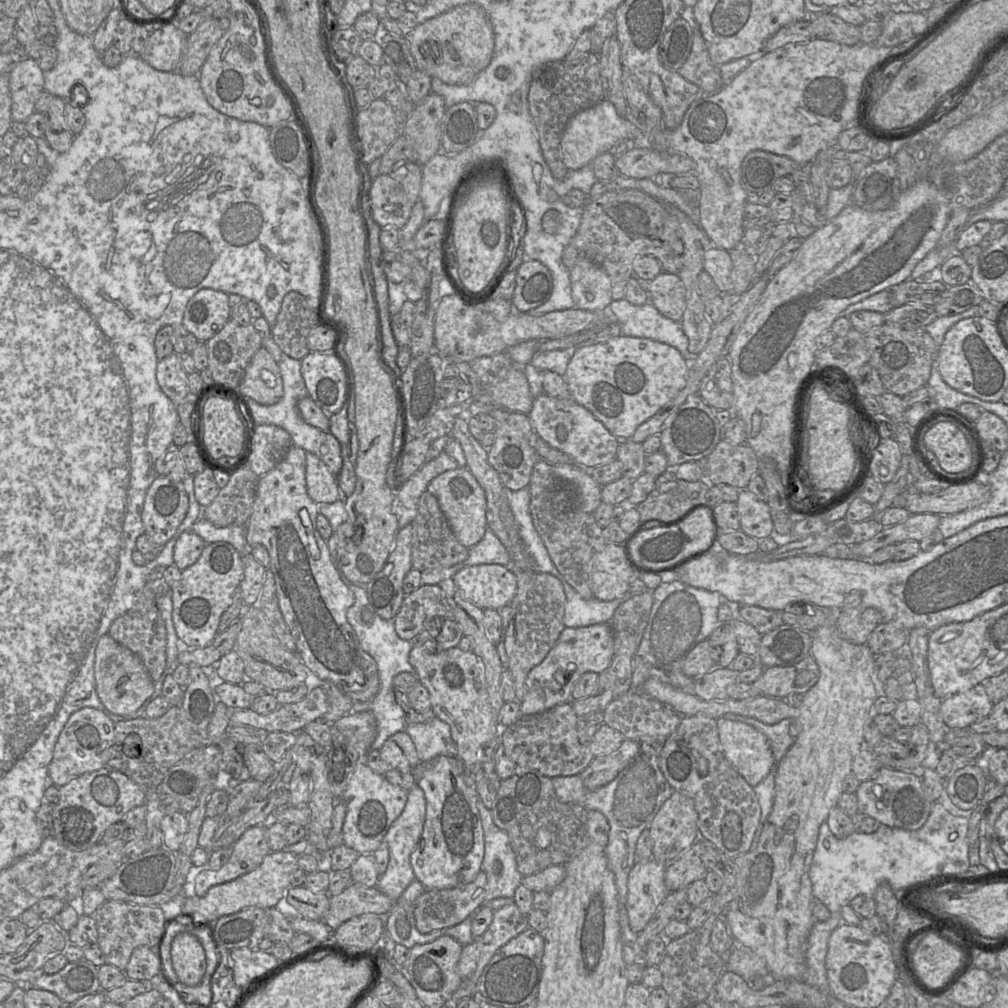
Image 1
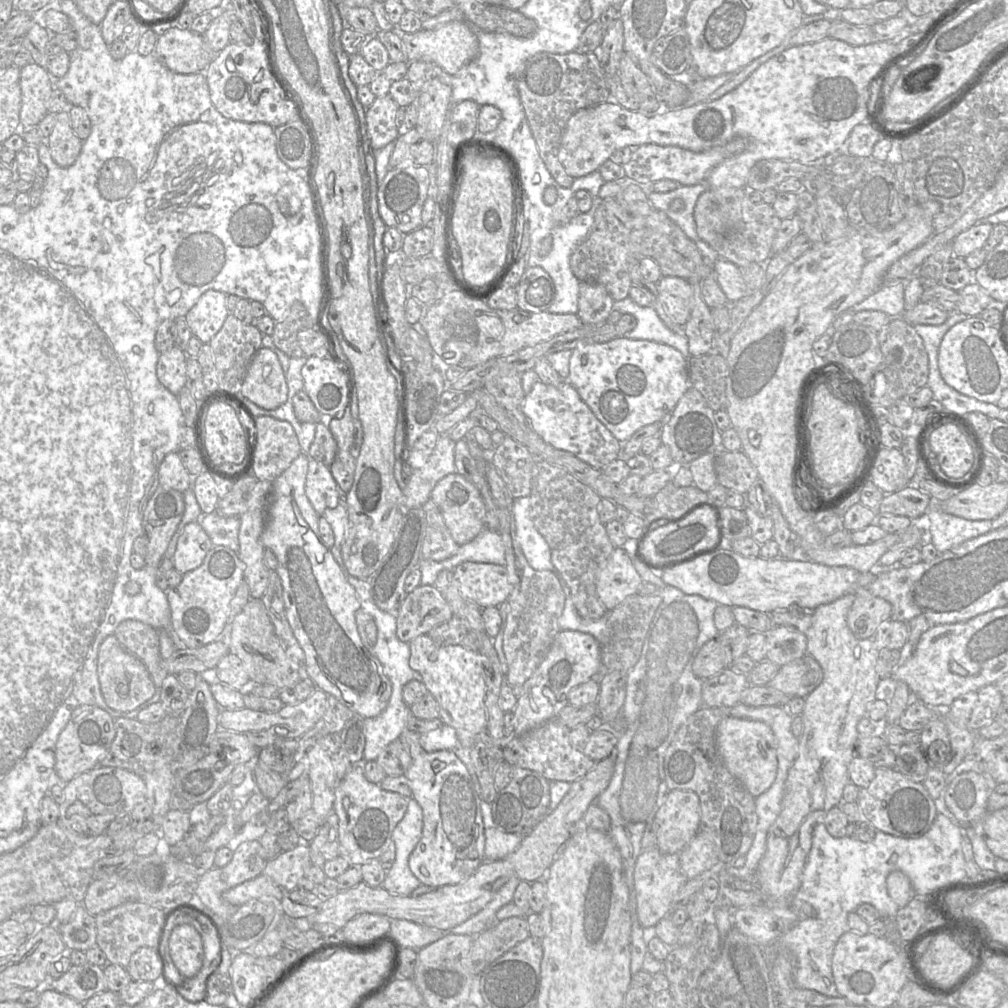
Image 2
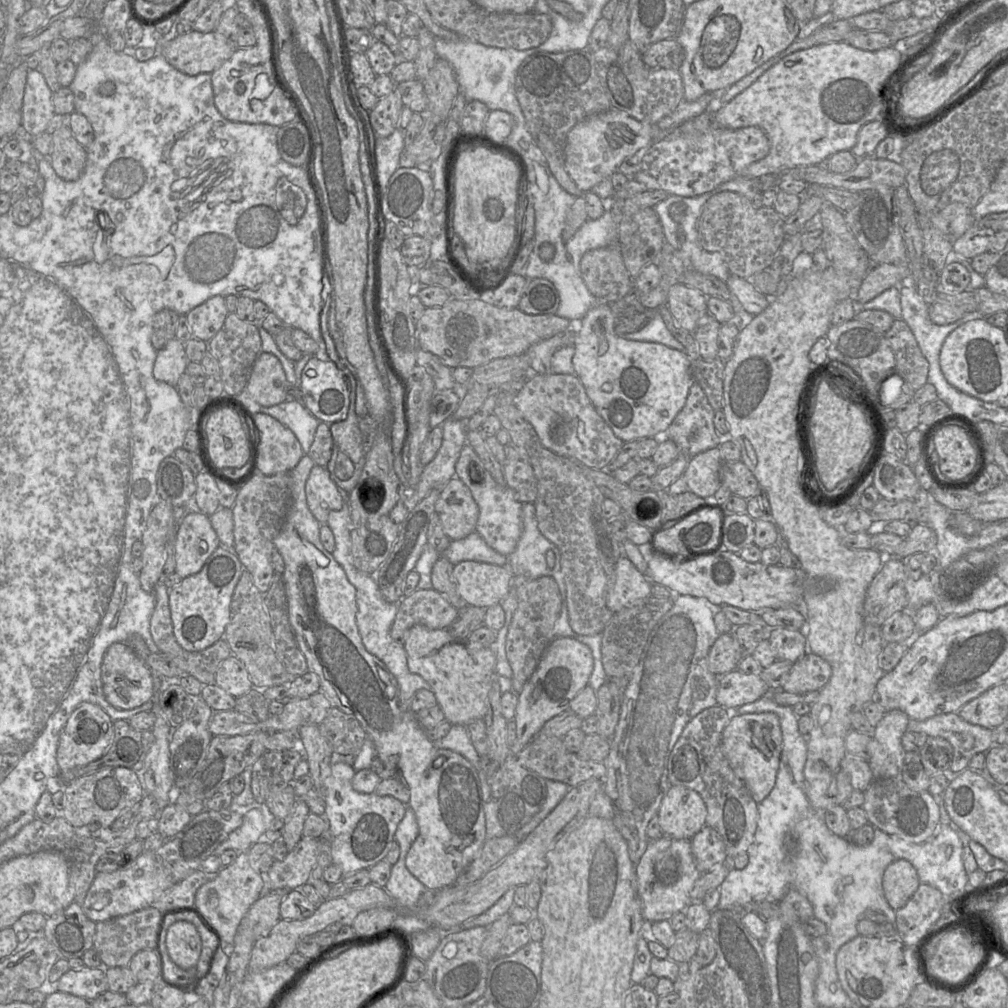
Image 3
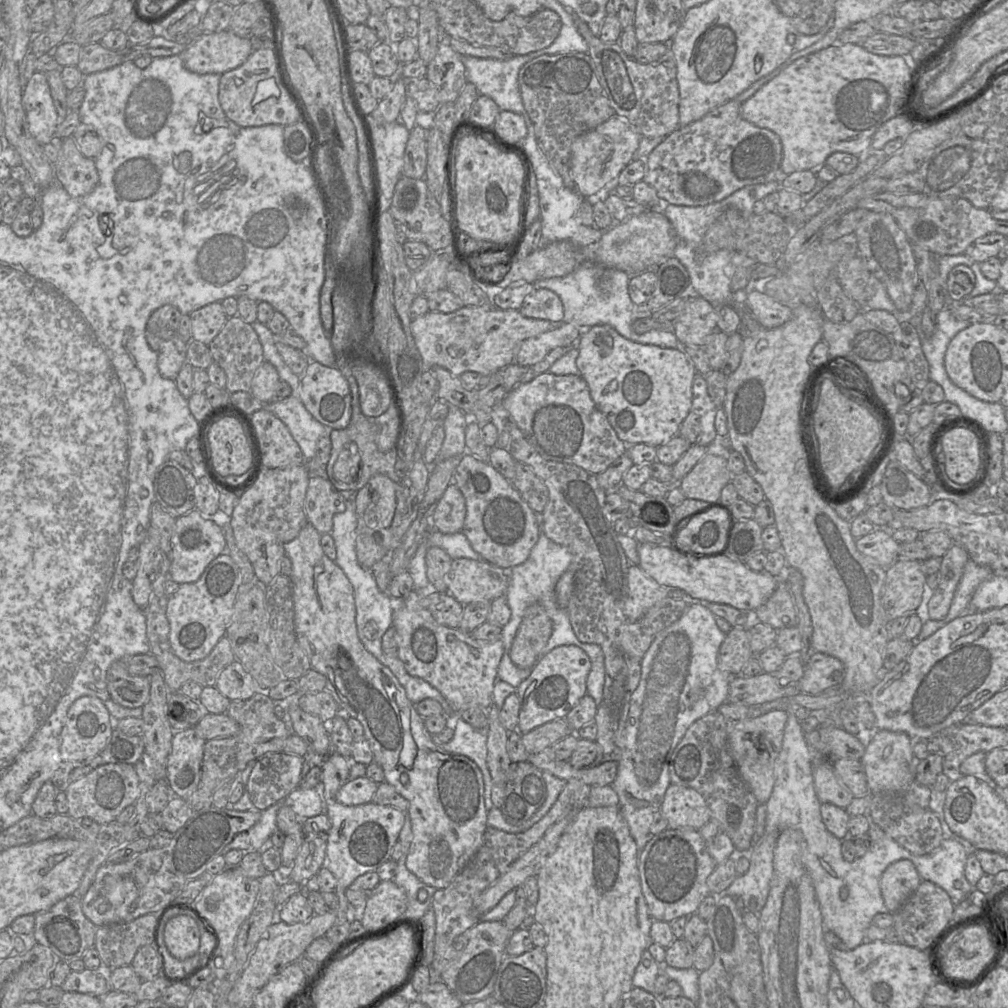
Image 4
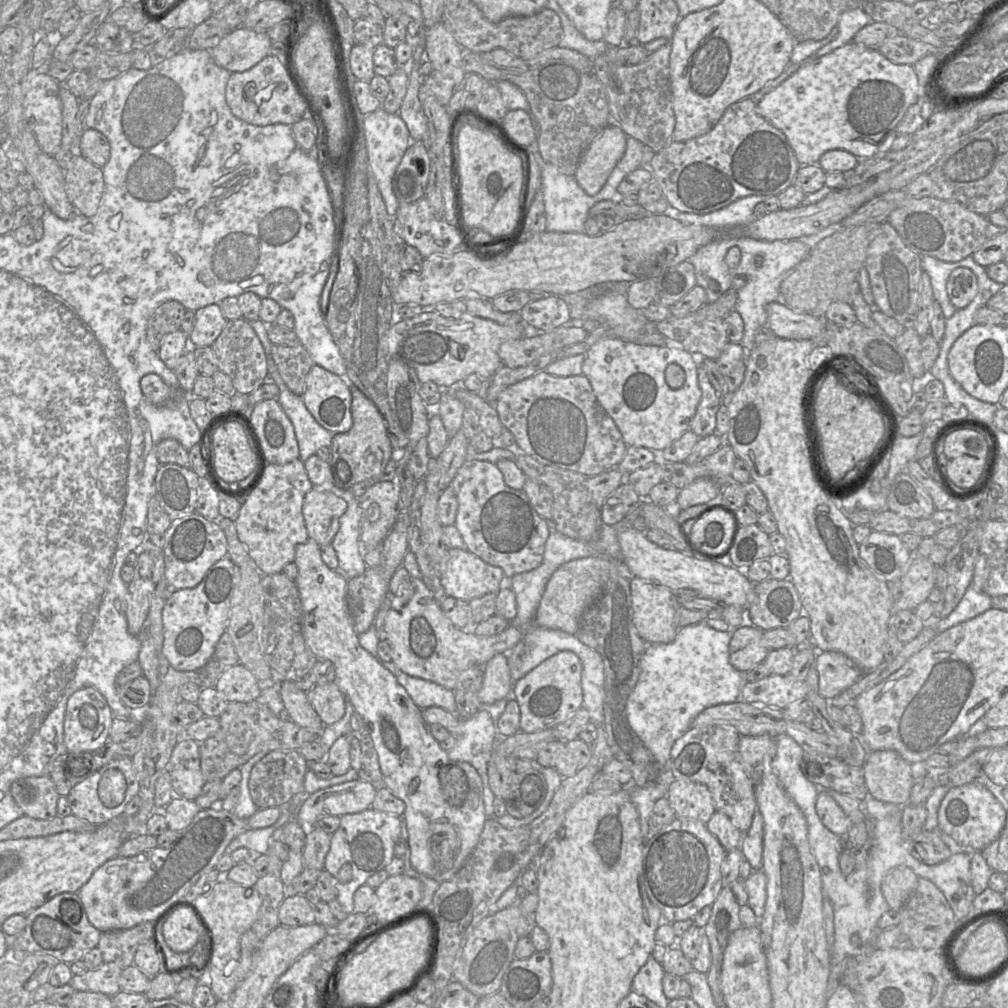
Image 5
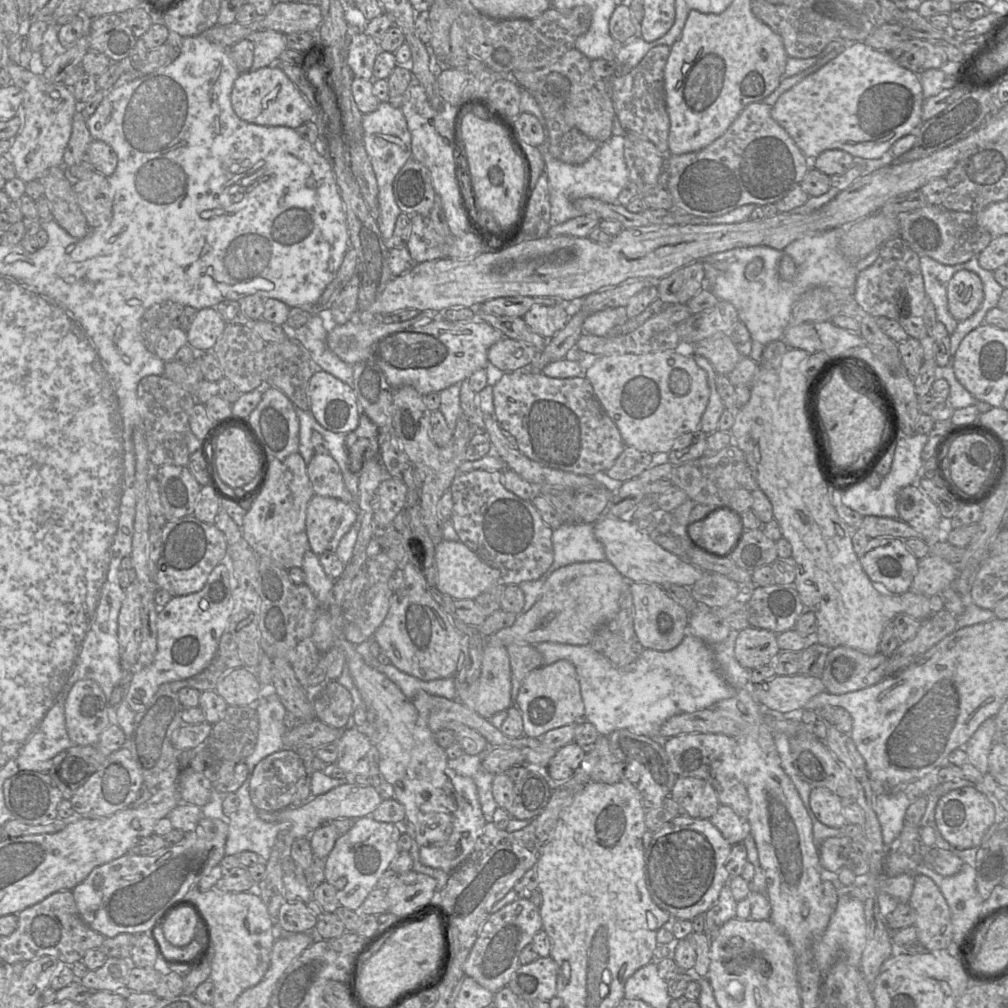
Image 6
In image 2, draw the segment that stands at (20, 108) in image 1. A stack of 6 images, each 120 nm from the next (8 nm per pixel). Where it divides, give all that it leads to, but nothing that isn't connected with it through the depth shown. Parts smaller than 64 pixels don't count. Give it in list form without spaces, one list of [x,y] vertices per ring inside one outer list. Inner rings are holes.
[[[35,62],[20,68],[22,128],[36,127],[48,113],[48,100],[53,88],[54,79],[47,69]]]

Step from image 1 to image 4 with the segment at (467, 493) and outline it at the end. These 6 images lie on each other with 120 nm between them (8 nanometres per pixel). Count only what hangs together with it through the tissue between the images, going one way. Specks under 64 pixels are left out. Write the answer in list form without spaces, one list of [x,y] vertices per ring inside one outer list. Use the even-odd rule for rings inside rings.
[[[451,482],[435,508],[432,528],[445,534],[462,532],[465,517],[465,498],[460,489]]]

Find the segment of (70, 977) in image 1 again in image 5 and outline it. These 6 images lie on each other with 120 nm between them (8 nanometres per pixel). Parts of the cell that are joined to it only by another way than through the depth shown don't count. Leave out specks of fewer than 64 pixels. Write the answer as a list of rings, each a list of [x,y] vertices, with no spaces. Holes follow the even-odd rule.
[[[103,962],[95,970],[87,970],[84,974],[73,975],[68,984],[75,991],[103,993],[109,997],[121,991],[119,977],[122,968],[113,962]]]

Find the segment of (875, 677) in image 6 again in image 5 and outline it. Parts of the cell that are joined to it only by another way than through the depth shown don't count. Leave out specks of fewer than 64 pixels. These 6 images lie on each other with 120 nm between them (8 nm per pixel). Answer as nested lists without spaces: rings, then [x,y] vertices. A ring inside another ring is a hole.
[[[817,652],[815,666],[819,695],[827,700],[840,695],[863,675],[855,662],[840,652]]]

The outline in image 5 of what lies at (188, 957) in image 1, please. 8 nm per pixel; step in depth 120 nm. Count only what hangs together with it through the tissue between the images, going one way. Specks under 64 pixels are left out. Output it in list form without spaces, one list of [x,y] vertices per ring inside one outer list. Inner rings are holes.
[[[180,907],[163,918],[156,928],[156,936],[161,946],[166,943],[175,953],[190,951],[202,933],[202,926],[193,911]]]

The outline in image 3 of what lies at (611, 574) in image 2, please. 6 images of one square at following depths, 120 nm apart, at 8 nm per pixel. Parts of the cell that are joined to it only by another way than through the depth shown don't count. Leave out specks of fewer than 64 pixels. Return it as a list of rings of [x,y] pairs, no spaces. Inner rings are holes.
[[[624,554],[618,560],[614,584],[606,595],[607,607],[613,613],[619,612],[635,601],[650,596],[651,588],[652,582]]]

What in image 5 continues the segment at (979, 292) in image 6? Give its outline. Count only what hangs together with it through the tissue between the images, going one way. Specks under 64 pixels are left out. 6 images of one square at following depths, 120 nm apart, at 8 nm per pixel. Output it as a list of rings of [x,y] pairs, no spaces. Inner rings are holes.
[[[958,267],[949,275],[946,291],[956,309],[965,308],[977,294],[977,277],[969,268]]]

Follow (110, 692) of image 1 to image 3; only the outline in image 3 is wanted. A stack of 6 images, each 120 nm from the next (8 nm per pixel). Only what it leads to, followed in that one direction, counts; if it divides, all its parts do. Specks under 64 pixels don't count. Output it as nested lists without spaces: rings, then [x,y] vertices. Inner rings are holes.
[[[125,642],[111,644],[101,665],[102,689],[106,701],[119,710],[130,710],[151,701],[154,695],[152,673]]]

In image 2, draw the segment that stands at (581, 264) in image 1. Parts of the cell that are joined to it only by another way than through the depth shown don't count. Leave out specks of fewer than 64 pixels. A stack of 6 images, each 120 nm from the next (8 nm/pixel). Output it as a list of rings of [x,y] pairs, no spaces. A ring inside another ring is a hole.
[[[580,282],[578,313],[583,325],[606,322],[614,300],[603,285]]]

